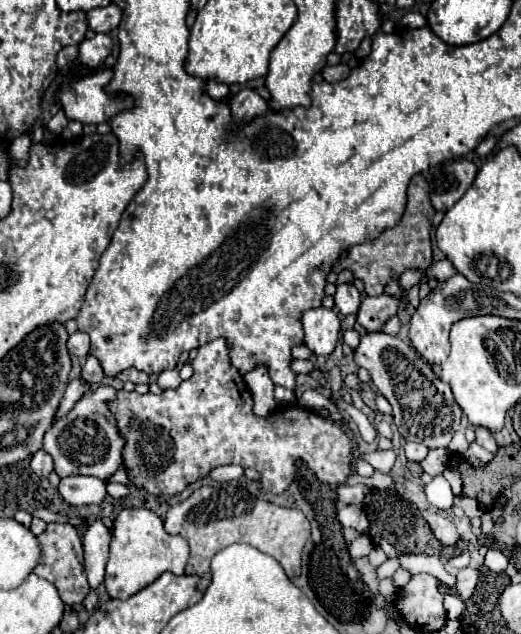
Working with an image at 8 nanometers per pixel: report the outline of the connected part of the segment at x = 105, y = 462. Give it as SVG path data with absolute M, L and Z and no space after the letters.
M102 385L96 391L84 393L84 397L74 405L74 409L48 429L48 433L44 435L42 449L52 455L54 471L60 479L70 475L88 475L98 477L106 483L120 467L124 467L124 437L120 437L120 431L116 429L116 419L110 411L110 403L114 399L116 389L110 385Z

